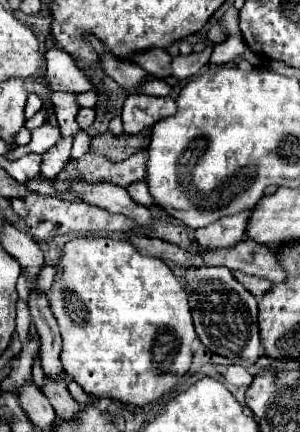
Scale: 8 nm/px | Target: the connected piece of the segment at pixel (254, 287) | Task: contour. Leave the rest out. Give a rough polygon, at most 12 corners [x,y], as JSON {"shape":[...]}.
{"shape":[[236,271],[234,277],[260,299],[272,287],[262,277]]}

